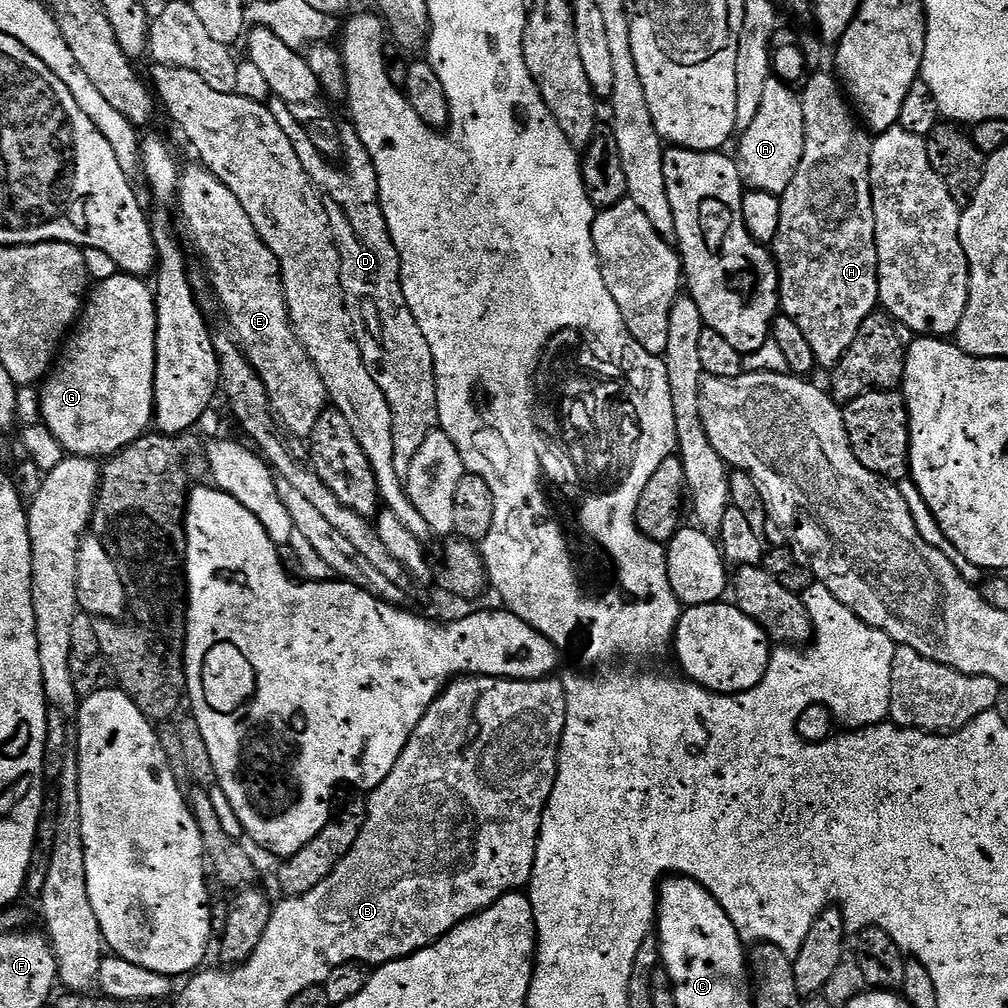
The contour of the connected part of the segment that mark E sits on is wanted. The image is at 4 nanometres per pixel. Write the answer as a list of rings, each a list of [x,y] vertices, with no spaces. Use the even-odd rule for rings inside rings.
[[[193,162],[181,171],[176,202],[204,259],[212,292],[232,327],[228,327],[231,335],[264,383],[276,420],[293,437],[311,437],[314,422],[329,403],[328,391],[292,331],[273,251],[262,242],[238,198],[204,165]]]

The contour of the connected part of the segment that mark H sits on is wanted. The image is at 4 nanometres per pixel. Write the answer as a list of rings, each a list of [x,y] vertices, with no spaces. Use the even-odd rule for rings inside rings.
[[[816,70],[807,77],[802,91],[799,93],[802,102],[802,118],[804,119],[804,133],[806,142],[802,150],[802,162],[798,162],[798,174],[794,174],[794,182],[790,182],[788,189],[780,196],[782,219],[778,221],[778,234],[770,245],[770,251],[776,262],[776,269],[780,272],[780,306],[783,315],[794,318],[795,324],[806,334],[810,347],[814,349],[814,358],[821,369],[831,370],[839,364],[840,359],[850,350],[850,342],[858,338],[858,330],[862,322],[871,312],[877,311],[880,302],[878,290],[878,250],[876,249],[876,227],[874,226],[874,206],[872,205],[872,191],[870,190],[870,150],[873,137],[862,127],[861,121],[854,115],[850,101],[839,79],[831,71]]]

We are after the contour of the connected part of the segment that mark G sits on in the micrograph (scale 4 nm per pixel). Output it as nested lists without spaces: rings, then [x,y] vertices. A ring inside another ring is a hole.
[[[117,274],[109,280],[99,281],[91,289],[78,323],[55,361],[54,371],[39,389],[40,412],[44,415],[42,424],[69,456],[111,457],[145,435],[153,423],[156,398],[156,297],[153,289],[149,285],[147,288],[144,283],[141,277]]]

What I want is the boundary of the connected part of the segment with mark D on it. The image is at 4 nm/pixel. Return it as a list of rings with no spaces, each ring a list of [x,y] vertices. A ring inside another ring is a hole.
[[[272,98],[267,102],[268,109],[274,114],[278,126],[286,133],[286,138],[294,146],[294,154],[298,154],[298,162],[306,170],[306,174],[316,185],[324,197],[324,208],[328,211],[332,233],[340,255],[340,281],[344,291],[344,305],[352,323],[352,335],[355,336],[362,358],[366,362],[366,370],[370,370],[370,378],[378,382],[378,390],[386,394],[386,402],[390,402],[390,414],[394,414],[394,466],[398,474],[407,477],[410,462],[414,462],[414,454],[418,454],[422,442],[440,423],[438,414],[438,394],[436,393],[436,371],[434,358],[430,354],[430,342],[422,334],[418,322],[414,322],[414,314],[410,306],[406,306],[406,298],[400,285],[400,251],[390,238],[390,230],[386,226],[386,218],[380,209],[378,194],[378,174],[372,165],[366,146],[362,146],[362,138],[358,138],[356,125],[351,122],[341,123],[338,128],[338,139],[344,156],[344,172],[340,168],[331,168],[329,161],[310,142],[306,130],[290,114],[286,102]]]

